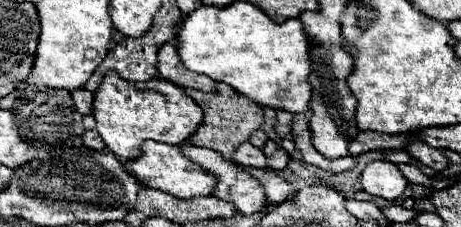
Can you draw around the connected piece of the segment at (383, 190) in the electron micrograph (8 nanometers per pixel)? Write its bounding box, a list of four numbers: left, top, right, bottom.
[361,161,409,201]

